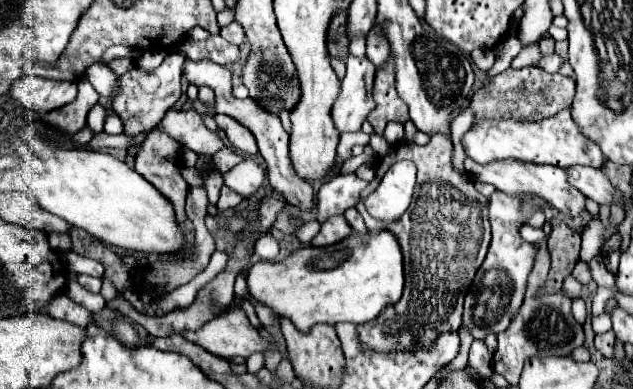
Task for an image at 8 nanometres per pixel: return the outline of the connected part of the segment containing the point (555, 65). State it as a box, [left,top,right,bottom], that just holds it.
[537,55,563,73]

